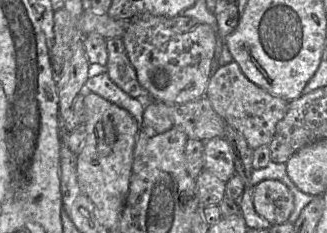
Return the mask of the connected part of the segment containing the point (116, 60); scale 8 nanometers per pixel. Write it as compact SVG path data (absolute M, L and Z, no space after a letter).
M119 37L106 39L107 63L105 71L109 78L125 93L136 99L150 101L148 92L137 80L137 75L132 66L123 41Z

